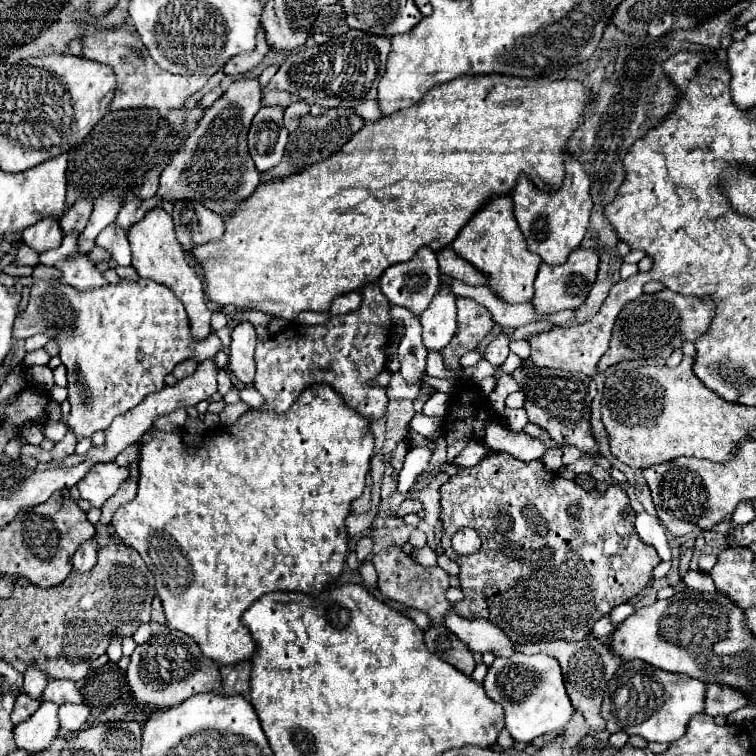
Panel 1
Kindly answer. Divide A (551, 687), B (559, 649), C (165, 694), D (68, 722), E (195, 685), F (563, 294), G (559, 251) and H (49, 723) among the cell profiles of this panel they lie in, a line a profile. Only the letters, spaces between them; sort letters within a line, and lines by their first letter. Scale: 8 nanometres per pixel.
A
B
C E
D
F
G
H

